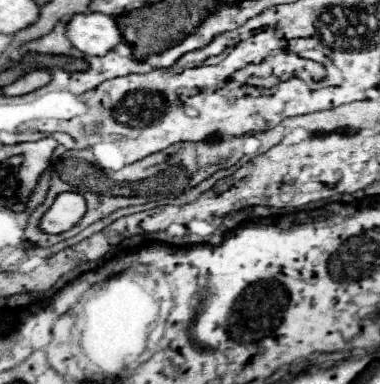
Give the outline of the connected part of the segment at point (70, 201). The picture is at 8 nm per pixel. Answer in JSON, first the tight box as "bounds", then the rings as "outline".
{"bounds":[39,192,87,234],"outline":[[[65,192],[55,198],[51,208],[43,214],[39,228],[47,234],[61,234],[73,228],[85,214],[87,202],[77,192]]]}

